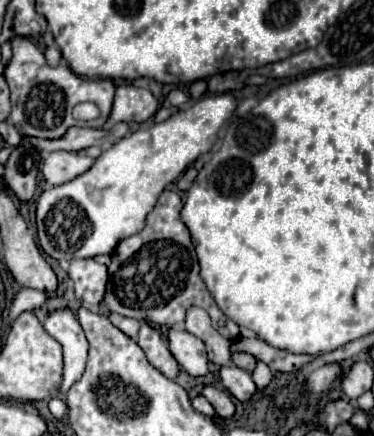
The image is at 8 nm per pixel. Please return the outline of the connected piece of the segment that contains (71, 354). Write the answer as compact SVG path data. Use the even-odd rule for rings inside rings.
M58 308L54 310L46 322L46 332L56 338L62 344L64 350L64 380L62 380L62 392L66 392L84 372L86 356L88 356L88 340L84 336L84 330L74 316L70 308Z

